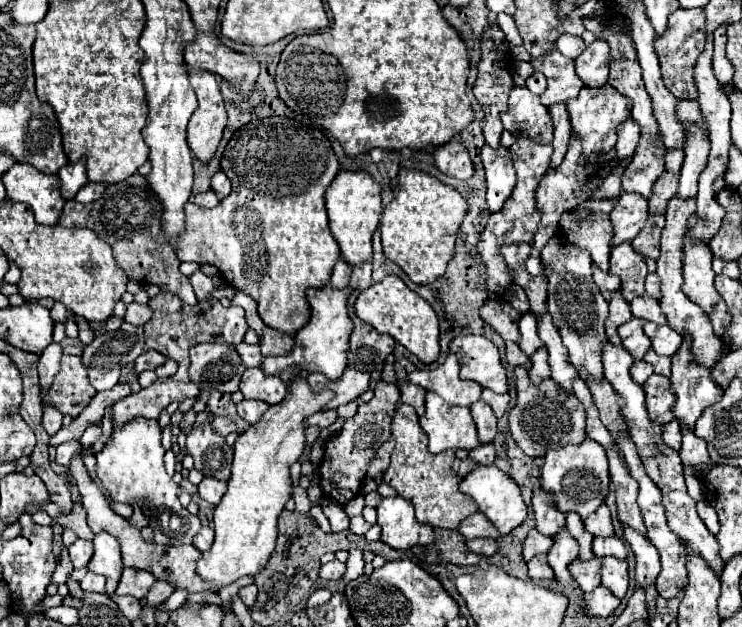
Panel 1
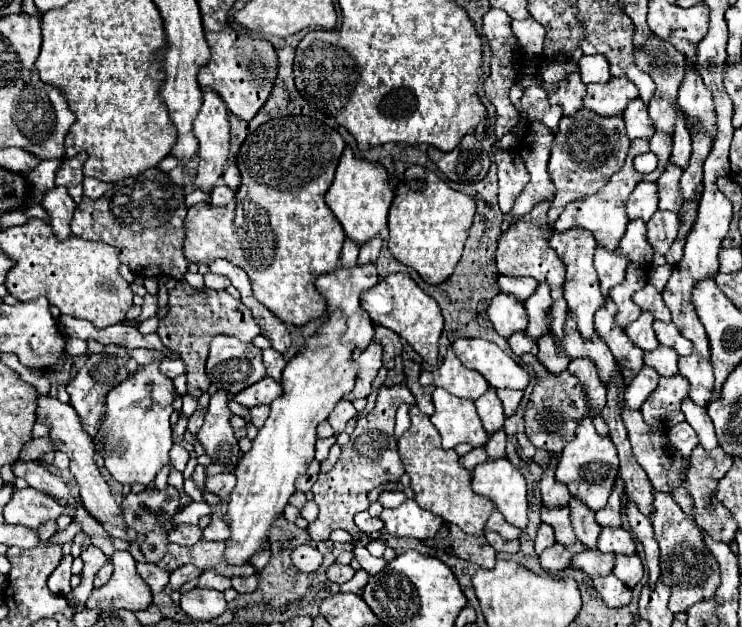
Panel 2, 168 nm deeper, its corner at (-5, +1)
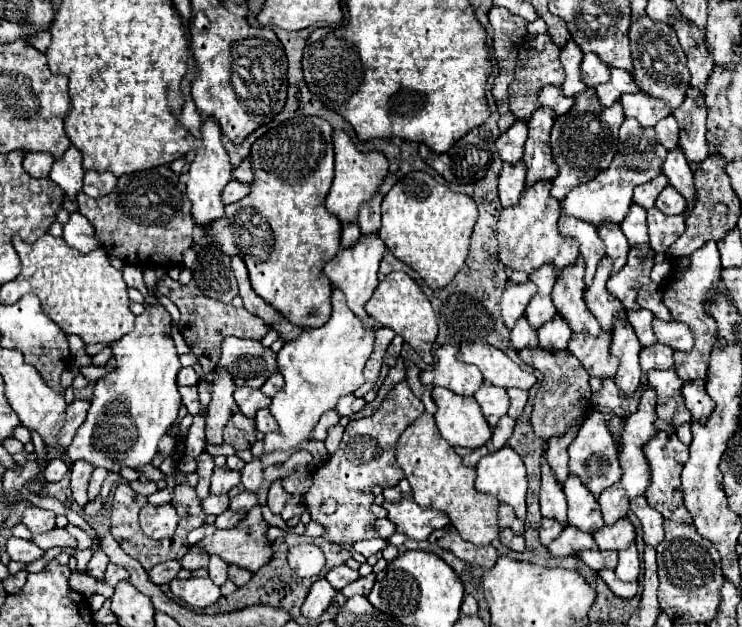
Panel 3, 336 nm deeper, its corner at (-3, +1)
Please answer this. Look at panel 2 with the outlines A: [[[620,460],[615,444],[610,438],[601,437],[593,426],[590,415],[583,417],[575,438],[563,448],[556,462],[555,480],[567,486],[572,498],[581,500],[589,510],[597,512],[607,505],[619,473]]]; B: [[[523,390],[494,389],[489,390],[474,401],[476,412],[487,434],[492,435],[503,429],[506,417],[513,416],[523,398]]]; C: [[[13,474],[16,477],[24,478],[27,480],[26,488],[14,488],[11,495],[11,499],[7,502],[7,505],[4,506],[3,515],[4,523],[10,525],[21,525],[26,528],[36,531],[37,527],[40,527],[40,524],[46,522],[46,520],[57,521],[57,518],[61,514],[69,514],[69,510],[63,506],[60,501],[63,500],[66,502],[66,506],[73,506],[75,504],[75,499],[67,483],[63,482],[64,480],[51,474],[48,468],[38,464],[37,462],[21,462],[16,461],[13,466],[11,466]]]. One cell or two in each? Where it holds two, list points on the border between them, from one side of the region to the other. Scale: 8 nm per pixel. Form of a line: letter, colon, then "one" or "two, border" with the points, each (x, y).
A: one
B: two, border (496, 389), (495, 395), (500, 400), (505, 417)
C: two, border (29, 486), (39, 489), (59, 501)

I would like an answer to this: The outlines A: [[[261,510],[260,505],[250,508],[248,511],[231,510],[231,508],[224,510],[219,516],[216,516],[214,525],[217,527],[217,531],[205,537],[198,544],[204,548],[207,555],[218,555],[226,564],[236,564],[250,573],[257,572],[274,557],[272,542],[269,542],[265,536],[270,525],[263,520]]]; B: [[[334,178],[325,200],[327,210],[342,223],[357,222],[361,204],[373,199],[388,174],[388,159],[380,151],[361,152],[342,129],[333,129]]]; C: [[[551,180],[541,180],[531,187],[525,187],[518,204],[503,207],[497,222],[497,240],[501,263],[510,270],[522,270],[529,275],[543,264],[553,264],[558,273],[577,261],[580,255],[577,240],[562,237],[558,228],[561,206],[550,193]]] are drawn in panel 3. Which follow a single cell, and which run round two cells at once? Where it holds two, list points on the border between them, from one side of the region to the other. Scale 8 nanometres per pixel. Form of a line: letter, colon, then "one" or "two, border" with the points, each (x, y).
A: two, border (248, 511), (232, 527), (217, 529)
B: one
C: one

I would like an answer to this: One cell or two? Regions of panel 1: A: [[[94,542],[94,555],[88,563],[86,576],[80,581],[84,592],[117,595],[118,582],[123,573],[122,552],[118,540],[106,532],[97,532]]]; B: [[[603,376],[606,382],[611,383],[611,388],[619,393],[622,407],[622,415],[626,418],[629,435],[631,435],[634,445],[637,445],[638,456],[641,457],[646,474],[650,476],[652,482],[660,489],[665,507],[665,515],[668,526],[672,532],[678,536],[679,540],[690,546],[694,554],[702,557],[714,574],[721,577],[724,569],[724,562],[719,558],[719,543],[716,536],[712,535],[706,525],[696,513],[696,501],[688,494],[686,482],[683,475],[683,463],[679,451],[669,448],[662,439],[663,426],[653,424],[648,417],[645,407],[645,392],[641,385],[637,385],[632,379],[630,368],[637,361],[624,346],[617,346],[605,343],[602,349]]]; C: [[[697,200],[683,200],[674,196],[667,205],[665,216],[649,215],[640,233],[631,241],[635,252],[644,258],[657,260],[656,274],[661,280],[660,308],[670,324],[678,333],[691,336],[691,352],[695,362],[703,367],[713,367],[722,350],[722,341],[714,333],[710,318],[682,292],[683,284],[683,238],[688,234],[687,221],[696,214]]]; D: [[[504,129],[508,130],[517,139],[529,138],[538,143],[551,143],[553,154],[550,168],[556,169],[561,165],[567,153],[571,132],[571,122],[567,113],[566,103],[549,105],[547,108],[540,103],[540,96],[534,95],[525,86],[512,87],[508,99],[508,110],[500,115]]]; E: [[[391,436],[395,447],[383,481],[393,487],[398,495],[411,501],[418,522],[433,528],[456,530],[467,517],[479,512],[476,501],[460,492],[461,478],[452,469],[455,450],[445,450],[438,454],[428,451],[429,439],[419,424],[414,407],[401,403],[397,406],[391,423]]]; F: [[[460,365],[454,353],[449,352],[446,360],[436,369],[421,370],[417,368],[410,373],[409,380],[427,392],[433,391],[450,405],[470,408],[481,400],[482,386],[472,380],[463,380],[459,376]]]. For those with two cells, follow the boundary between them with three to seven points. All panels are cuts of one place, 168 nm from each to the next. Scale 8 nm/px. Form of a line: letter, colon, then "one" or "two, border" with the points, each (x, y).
A: two, border (88, 570), (95, 571), (103, 576), (105, 579), (105, 593)
B: one
C: two, border (665, 216), (664, 224), (660, 231), (657, 260)
D: two, border (547, 107), (553, 126), (551, 142)
E: one
F: one

